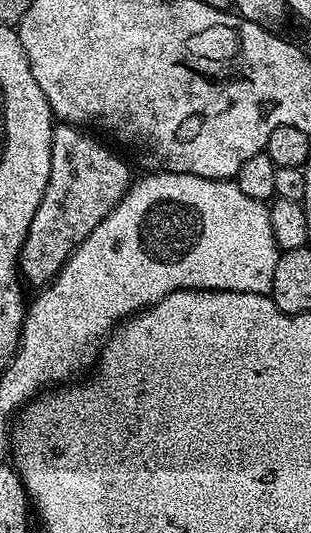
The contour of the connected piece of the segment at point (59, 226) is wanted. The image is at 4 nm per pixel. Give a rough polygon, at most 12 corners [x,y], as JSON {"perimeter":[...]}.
{"perimeter":[[52,130],[18,271],[50,284],[134,183],[103,139]]}

